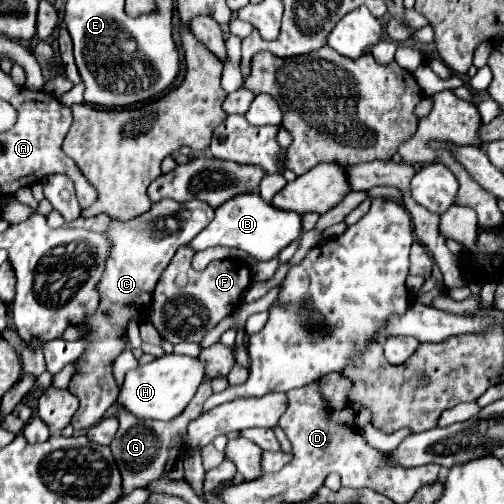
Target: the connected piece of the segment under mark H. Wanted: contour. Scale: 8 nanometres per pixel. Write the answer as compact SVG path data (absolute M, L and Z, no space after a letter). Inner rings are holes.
M180 354L160 356L150 364L138 366L136 370L130 370L126 374L124 384L120 388L118 404L128 408L134 416L154 418L154 420L172 420L174 416L180 416L184 408L190 404L204 376L206 376L206 364L200 358L190 358Z

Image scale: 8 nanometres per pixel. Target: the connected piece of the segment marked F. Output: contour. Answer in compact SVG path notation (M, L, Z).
M182 246L160 276L152 294L150 320L160 336L172 344L202 342L206 332L210 332L222 318L232 314L242 304L244 294L252 282L250 266L242 260L210 262L204 270L194 270L194 254L196 252L192 248Z

